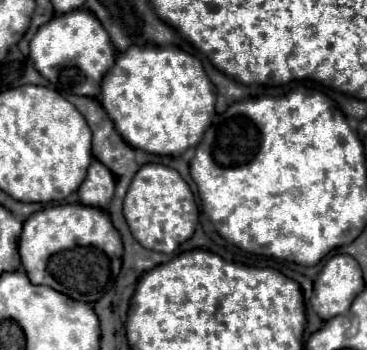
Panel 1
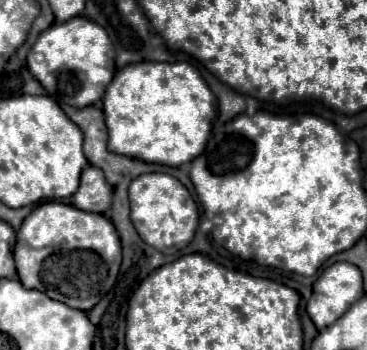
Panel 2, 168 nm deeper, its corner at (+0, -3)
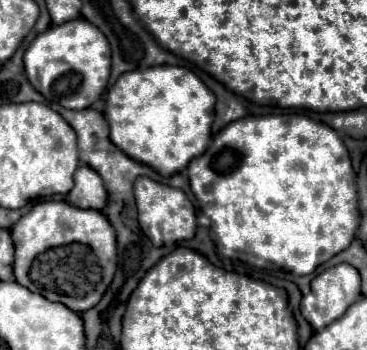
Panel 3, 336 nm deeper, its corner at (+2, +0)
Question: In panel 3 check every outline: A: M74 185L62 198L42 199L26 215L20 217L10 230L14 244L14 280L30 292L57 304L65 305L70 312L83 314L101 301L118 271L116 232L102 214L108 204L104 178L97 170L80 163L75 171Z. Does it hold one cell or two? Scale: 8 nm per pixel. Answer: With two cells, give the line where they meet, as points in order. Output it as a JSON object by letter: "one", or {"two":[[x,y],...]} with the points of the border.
{"A":{"two":[[61,198],[78,208],[95,208],[101,212]]}}

